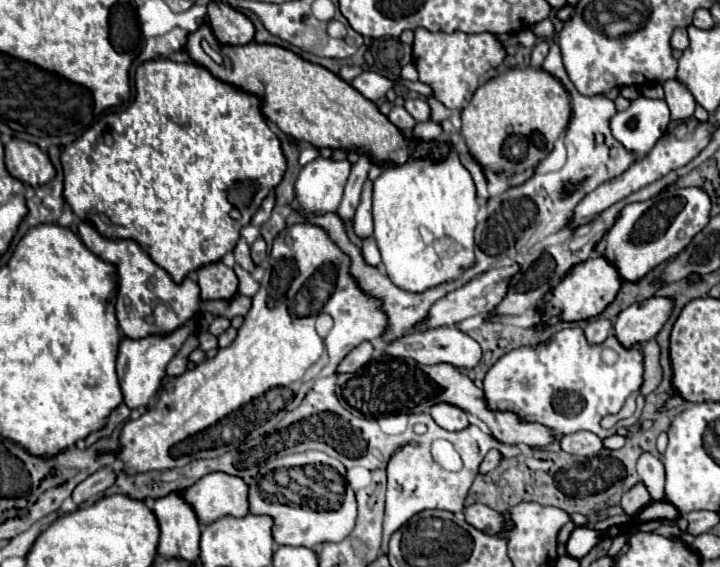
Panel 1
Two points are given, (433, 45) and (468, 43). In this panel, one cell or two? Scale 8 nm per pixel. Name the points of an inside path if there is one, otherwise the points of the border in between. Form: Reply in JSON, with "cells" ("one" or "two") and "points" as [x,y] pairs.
{"cells":"one","points":[[461,43]]}

